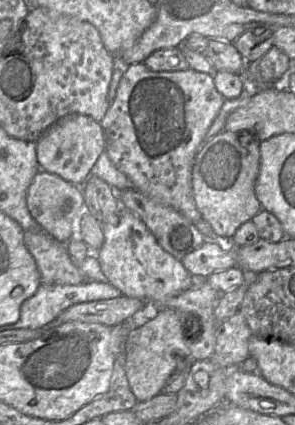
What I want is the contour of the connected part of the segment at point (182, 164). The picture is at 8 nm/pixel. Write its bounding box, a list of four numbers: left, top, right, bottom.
[100,62,225,240]

